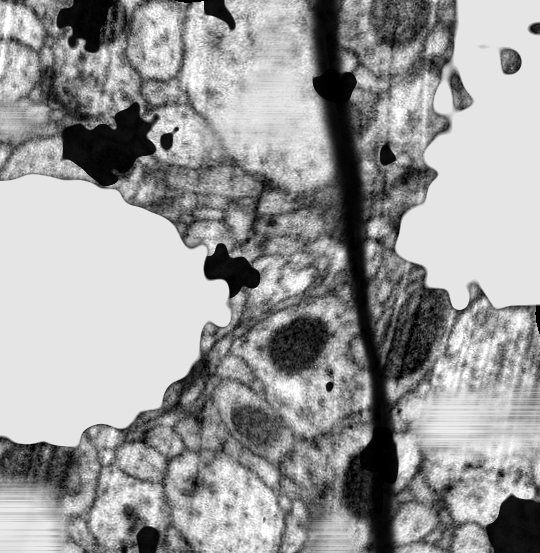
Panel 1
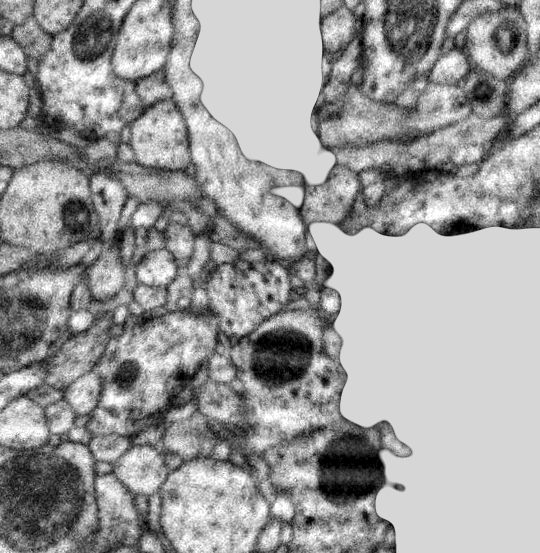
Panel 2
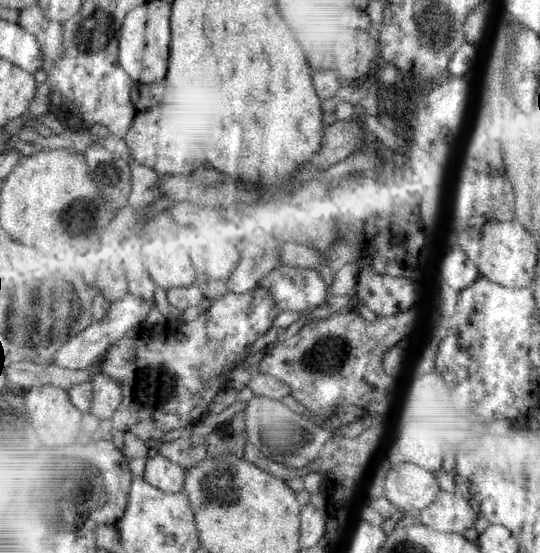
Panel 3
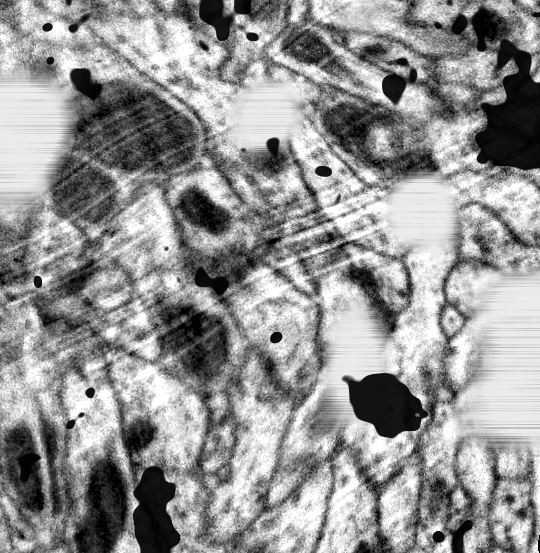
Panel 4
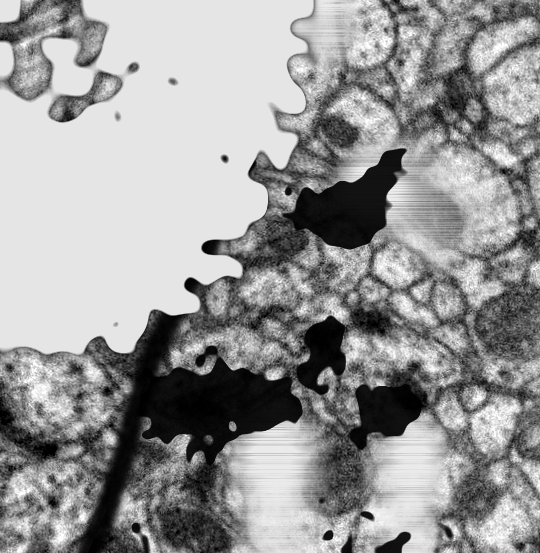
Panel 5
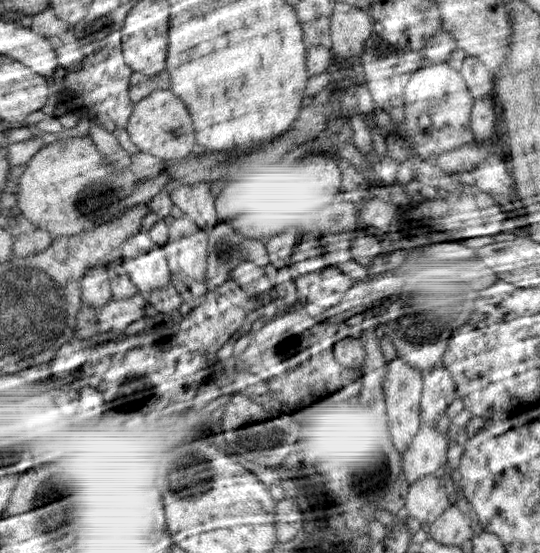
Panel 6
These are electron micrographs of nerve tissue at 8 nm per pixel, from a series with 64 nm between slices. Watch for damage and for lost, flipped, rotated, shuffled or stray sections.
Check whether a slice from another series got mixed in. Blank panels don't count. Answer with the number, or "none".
4

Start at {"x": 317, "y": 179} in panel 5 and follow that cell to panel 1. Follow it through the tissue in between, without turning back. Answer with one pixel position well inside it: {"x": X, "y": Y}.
{"x": 242, "y": 221}

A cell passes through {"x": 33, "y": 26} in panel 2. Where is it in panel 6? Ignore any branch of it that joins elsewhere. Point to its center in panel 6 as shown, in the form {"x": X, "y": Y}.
{"x": 70, "y": 55}

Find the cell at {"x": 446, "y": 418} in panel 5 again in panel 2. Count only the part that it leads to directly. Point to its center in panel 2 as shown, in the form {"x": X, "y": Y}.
{"x": 84, "y": 392}

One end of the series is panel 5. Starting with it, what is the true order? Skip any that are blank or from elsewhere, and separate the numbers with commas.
5, 6, 3, 1, 2

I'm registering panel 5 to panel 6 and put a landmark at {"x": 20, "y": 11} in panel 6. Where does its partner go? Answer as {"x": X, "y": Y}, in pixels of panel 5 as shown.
{"x": 510, "y": 2}

